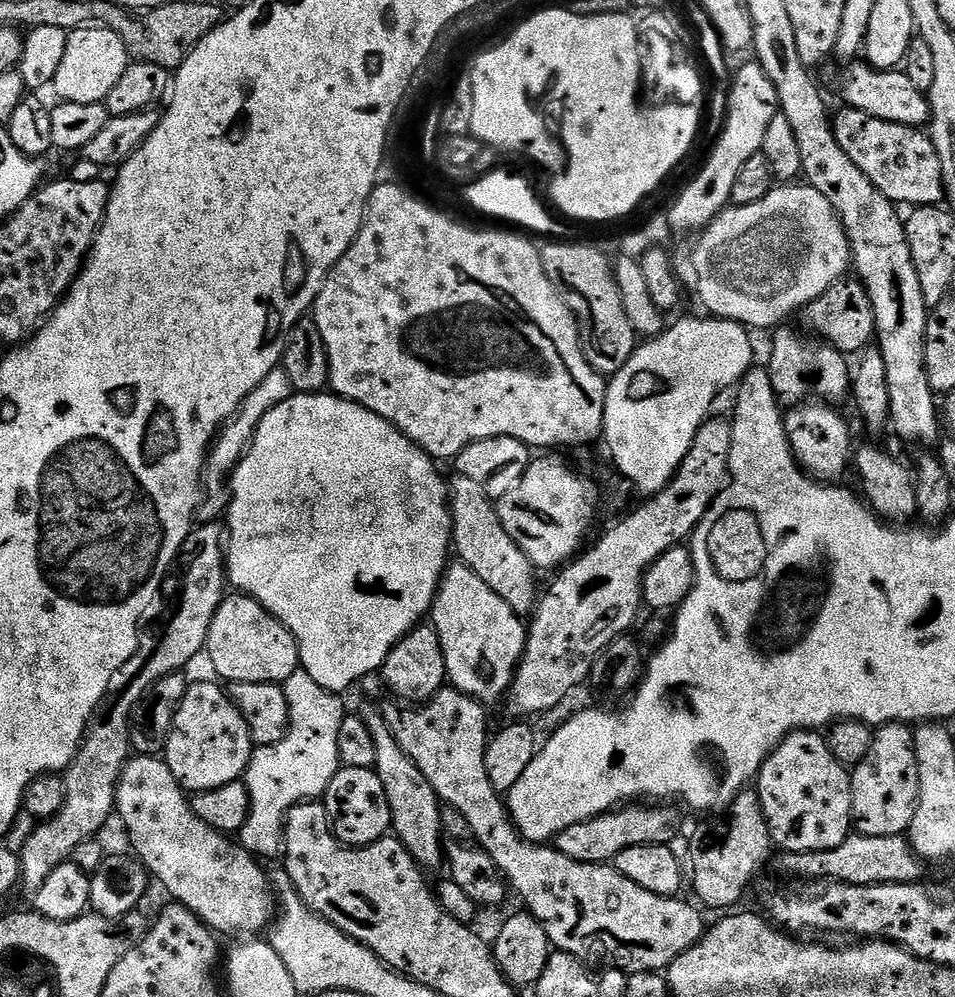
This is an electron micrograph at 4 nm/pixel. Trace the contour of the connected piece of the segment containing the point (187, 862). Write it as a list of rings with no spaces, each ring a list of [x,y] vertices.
[[[139,754],[133,755],[128,761],[128,765],[122,770],[120,781],[116,787],[116,809],[118,818],[124,823],[124,828],[128,831],[128,840],[132,843],[131,851],[138,857],[153,877],[160,879],[160,884],[169,892],[173,901],[184,904],[191,910],[199,920],[203,920],[209,928],[215,930],[217,933],[223,932],[248,932],[244,934],[260,934],[260,932],[269,927],[273,923],[274,917],[278,912],[278,897],[273,889],[269,873],[264,872],[264,868],[259,859],[253,856],[251,852],[244,849],[244,845],[237,842],[235,839],[229,838],[225,833],[214,830],[210,826],[206,826],[206,822],[202,822],[202,818],[198,818],[198,814],[194,814],[192,809],[192,802],[189,793],[184,791],[184,787],[178,782],[178,778],[174,778],[174,774],[170,774],[170,766],[160,756],[142,756]]]

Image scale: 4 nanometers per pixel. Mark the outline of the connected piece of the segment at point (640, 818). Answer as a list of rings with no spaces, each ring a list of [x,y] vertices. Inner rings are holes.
[[[620,806],[611,812],[604,813],[603,816],[596,816],[586,822],[578,822],[574,826],[566,826],[566,830],[556,835],[554,841],[556,851],[566,854],[566,858],[574,858],[574,862],[608,864],[615,861],[616,856],[622,854],[622,850],[630,846],[671,845],[672,839],[680,832],[681,809],[676,806],[636,807],[640,806]]]

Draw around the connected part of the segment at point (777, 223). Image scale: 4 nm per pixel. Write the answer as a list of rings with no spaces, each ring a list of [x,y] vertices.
[[[804,182],[773,187],[766,198],[750,202],[750,206],[732,204],[719,212],[695,240],[696,245],[686,249],[680,260],[678,256],[675,261],[681,285],[688,289],[696,284],[696,296],[704,303],[705,313],[722,320],[734,320],[752,330],[772,330],[783,325],[791,312],[799,313],[826,294],[830,286],[845,279],[852,264],[852,248],[840,215],[818,190]]]

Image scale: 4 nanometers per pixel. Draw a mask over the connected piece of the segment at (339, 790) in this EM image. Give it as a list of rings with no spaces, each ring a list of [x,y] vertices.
[[[341,767],[328,787],[326,807],[341,845],[350,848],[370,846],[383,836],[389,835],[392,827],[390,802],[386,802],[386,790],[382,790],[380,775],[371,768]]]

